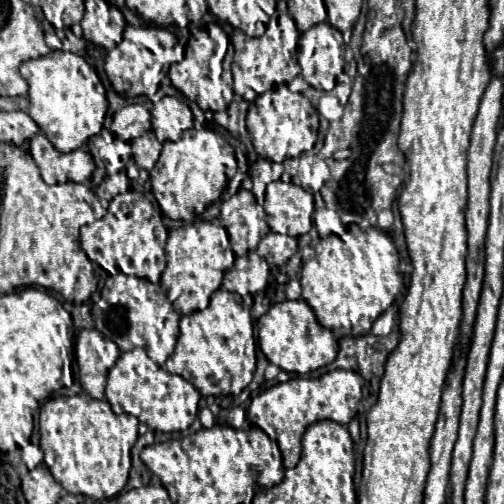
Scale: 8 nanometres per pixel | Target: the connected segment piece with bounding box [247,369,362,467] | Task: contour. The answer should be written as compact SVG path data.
M336 369L318 379L296 377L265 390L252 399L247 410L247 420L277 441L282 451L284 467L296 467L300 459L300 437L304 435L306 427L324 419L346 425L356 415L360 399L362 399L362 375L356 371Z

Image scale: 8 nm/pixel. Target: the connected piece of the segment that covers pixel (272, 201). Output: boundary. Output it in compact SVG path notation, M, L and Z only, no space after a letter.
M272 181L265 192L264 210L274 233L300 237L310 231L314 215L314 199L308 191L294 183Z

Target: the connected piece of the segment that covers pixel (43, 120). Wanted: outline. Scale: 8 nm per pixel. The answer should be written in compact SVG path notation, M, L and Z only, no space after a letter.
M52 51L50 55L24 61L20 75L30 85L28 115L36 119L36 125L48 137L48 141L61 153L80 149L92 135L98 135L108 109L106 91L93 67L83 57Z

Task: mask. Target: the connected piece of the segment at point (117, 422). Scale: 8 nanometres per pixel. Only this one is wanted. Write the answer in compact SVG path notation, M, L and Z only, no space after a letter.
M86 393L74 397L52 397L39 411L40 447L44 451L44 461L52 471L52 477L74 495L86 495L92 499L110 499L118 495L126 485L132 466L131 448L139 433L138 418L122 413L114 415L108 401L92 399Z

